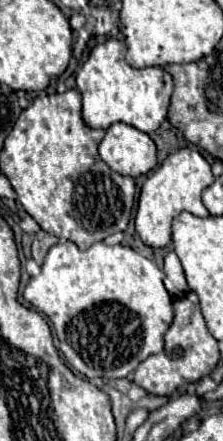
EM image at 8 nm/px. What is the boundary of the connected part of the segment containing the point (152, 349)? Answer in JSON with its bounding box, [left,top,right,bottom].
[24,232,174,379]

